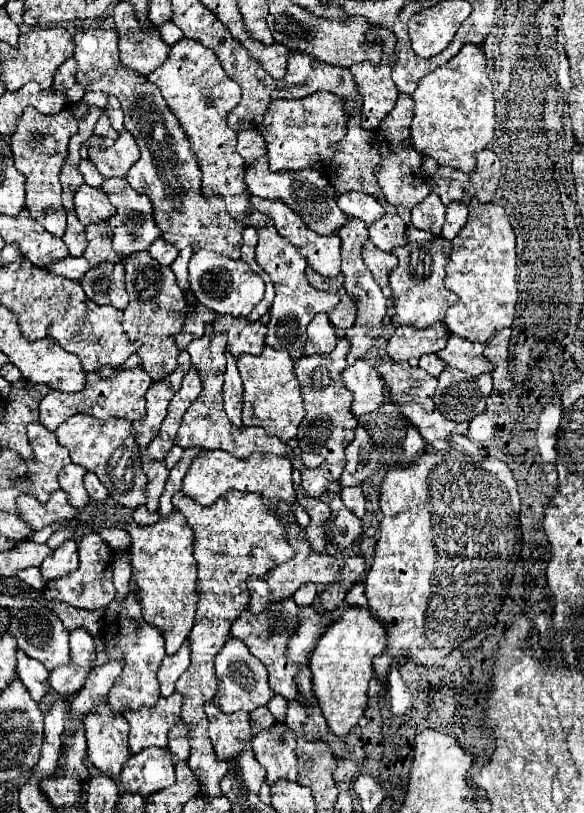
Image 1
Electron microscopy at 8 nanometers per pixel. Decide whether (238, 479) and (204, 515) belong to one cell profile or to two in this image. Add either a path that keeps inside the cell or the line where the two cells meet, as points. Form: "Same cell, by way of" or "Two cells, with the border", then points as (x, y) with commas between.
Two cells, with the border (186, 495), (204, 506), (210, 506), (210, 504), (217, 502), (218, 498), (226, 495), (226, 492), (231, 489), (261, 495)

